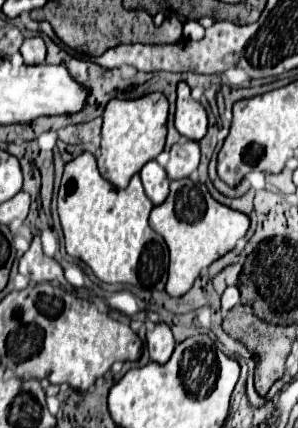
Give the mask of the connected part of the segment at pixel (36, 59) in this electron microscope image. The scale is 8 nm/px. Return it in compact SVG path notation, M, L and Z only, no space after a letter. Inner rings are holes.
M32 37L22 43L20 53L22 53L26 65L40 65L46 59L46 45L44 45L42 37Z

